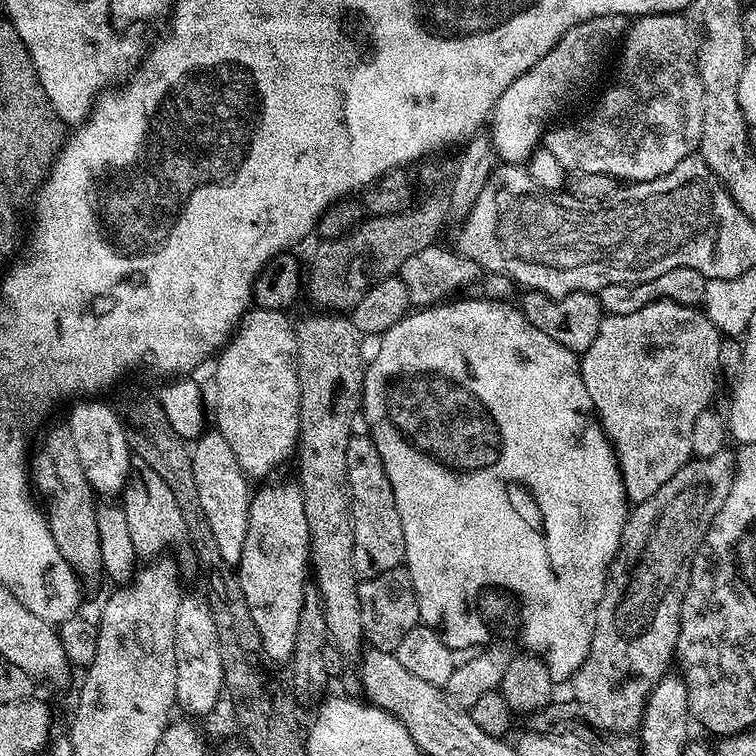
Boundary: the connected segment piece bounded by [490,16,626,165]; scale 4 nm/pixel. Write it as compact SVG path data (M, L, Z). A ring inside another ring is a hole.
M595 16L562 34L562 38L526 74L522 74L498 98L492 107L490 123L492 150L503 163L523 165L532 155L546 131L548 119L596 76L596 64L604 60L608 47L623 37L626 20L622 16Z

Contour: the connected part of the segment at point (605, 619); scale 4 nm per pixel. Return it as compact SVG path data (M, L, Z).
M731 451L693 458L658 490L658 494L650 494L646 502L629 511L616 557L608 568L608 581L604 583L604 593L596 611L588 657L570 681L581 709L598 726L611 732L635 733L639 729L646 698L669 671L668 663L671 665L676 655L682 602L688 592L688 583L692 581L692 560L713 518L720 513L722 502L726 502L726 494L730 494L735 477L736 457Z

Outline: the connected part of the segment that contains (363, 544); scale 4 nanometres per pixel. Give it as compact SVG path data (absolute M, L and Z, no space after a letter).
M354 434L350 438L350 446L346 450L346 474L354 530L352 568L360 580L369 580L404 564L402 518L398 518L394 490L390 490L390 478L386 478L386 466L382 466L382 454L378 454L378 446L374 446L371 436Z

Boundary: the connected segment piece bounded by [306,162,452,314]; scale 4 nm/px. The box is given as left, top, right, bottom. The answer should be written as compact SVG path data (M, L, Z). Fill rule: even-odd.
M424 162L419 165L420 168L420 182L418 178L418 184L420 184L424 189L419 189L418 199L406 209L403 209L401 212L386 214L385 216L376 216L369 215L367 218L360 221L360 225L354 229L352 232L347 232L345 236L339 236L337 240L320 240L317 243L317 248L312 252L312 265L307 265L306 268L306 296L309 296L310 299L313 300L317 305L315 306L320 310L331 310L336 314L344 314L347 313L356 303L358 302L358 298L362 298L362 294L366 294L366 290L370 290L370 286L372 284L377 284L379 280L382 278L386 278L387 276L397 275L400 271L400 267L402 266L402 262L406 262L406 258L410 258L410 254L418 254L418 250L426 250L430 245L437 243L438 237L436 235L440 232L440 226L443 224L444 219L447 216L450 216L450 209L452 206L452 190L449 184L450 180L450 172L443 168L440 164L428 164L432 162Z

